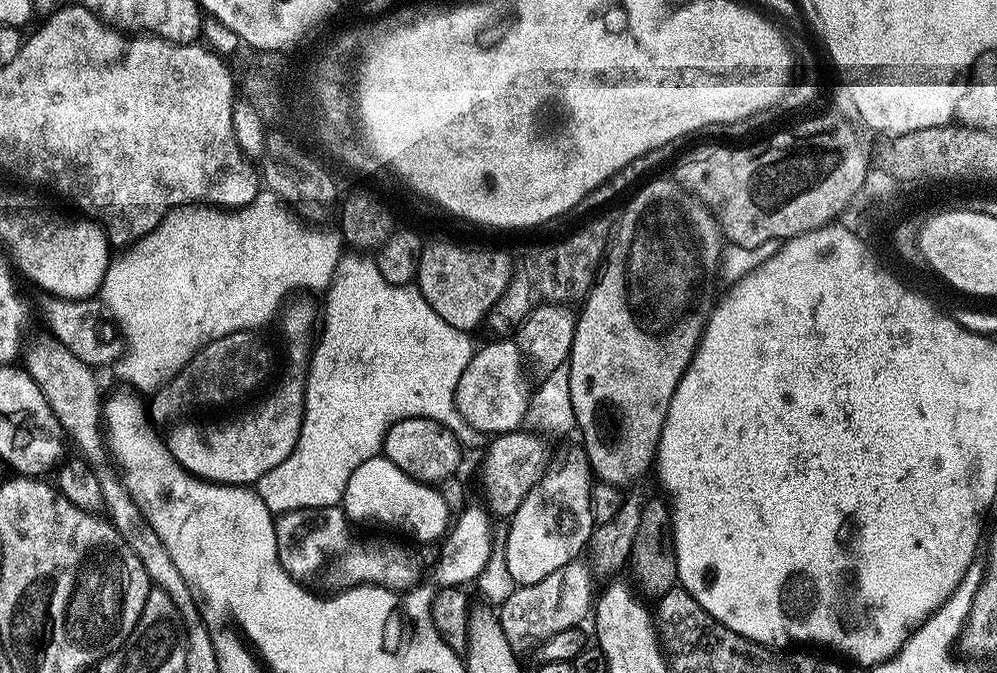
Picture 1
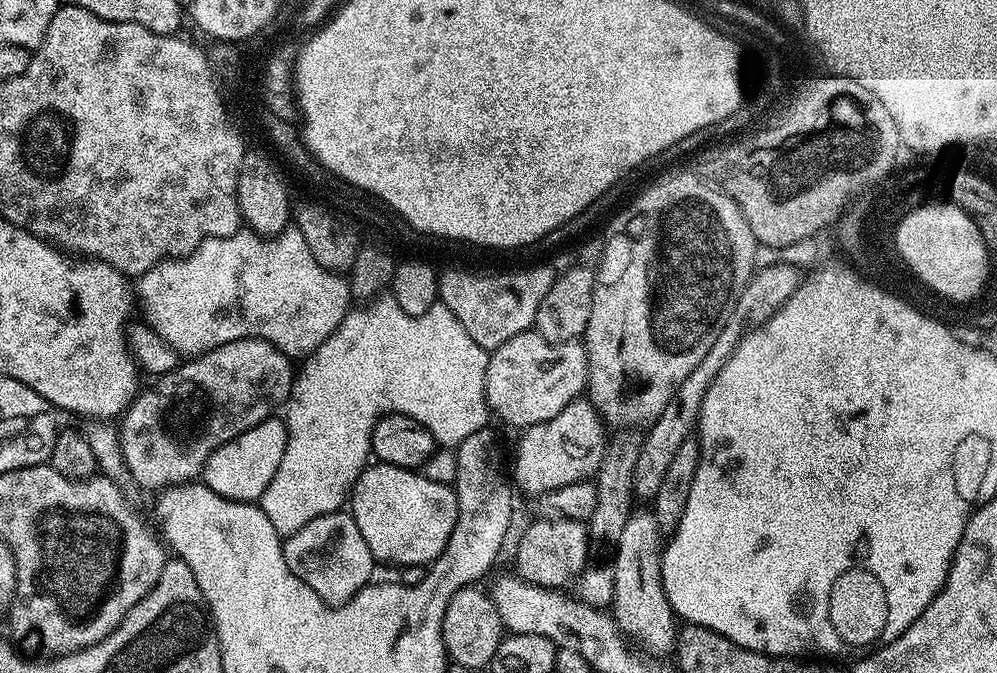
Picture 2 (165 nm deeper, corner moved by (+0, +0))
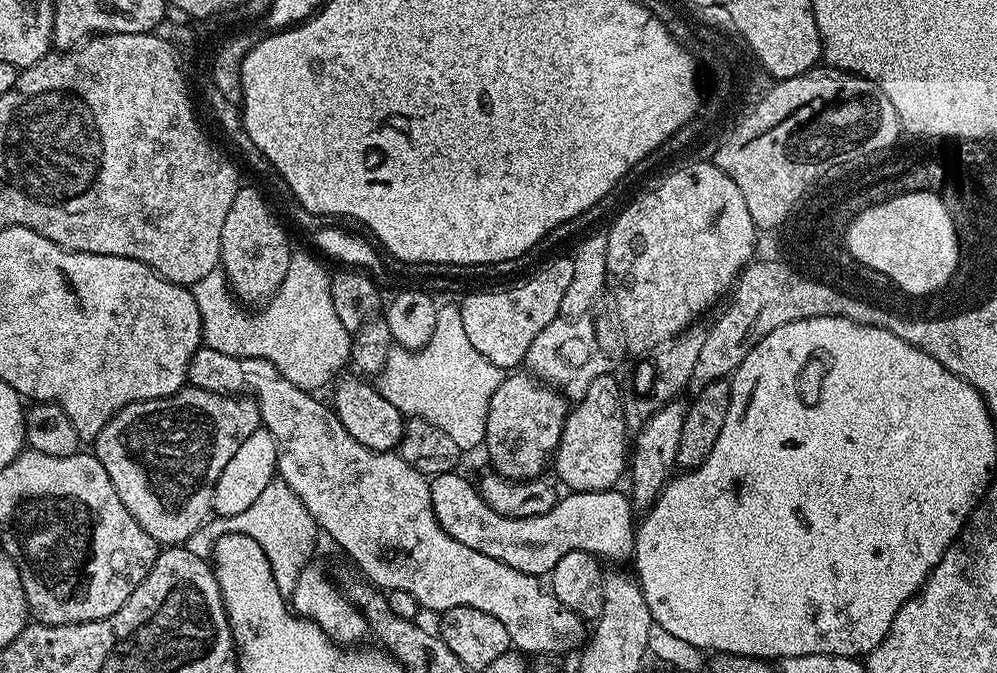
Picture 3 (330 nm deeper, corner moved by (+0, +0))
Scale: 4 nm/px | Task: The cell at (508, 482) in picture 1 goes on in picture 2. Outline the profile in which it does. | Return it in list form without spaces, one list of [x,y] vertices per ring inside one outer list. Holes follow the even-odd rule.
[[[587,398],[571,400],[561,412],[554,414],[554,418],[523,429],[516,444],[516,461],[512,464],[512,472],[510,468],[514,484],[516,479],[515,487],[536,498],[543,493],[553,492],[555,488],[595,477],[604,457],[604,432],[606,425]]]

